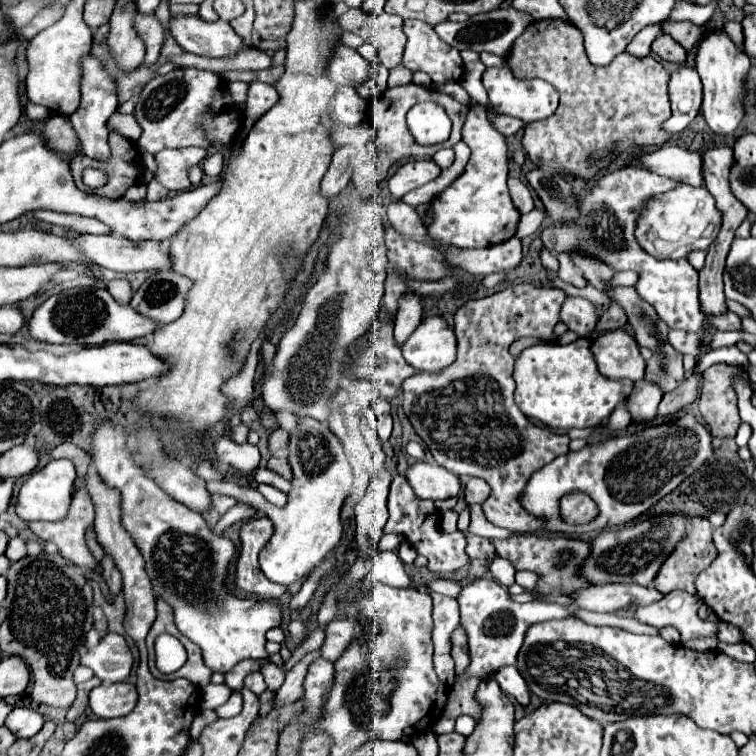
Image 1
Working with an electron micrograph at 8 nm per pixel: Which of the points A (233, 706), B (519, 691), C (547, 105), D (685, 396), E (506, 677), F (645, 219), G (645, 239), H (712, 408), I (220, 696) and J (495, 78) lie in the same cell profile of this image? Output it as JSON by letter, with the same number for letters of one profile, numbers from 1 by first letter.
{"A":1,"B":2,"C":3,"D":4,"E":2,"F":5,"G":5,"H":6,"I":7,"J":3}

